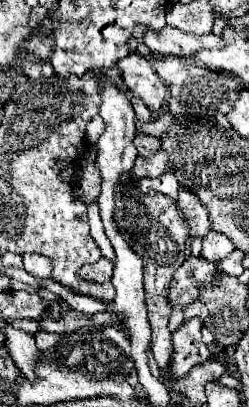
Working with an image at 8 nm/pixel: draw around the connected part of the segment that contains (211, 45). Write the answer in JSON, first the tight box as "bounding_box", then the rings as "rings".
{"bounding_box":[143,26,225,60],"rings":[[[165,26],[161,32],[155,30],[145,32],[143,42],[151,52],[159,52],[161,56],[181,56],[187,60],[193,58],[197,50],[217,50],[225,45],[222,38],[214,34],[195,36],[195,34],[185,34],[171,26]]]}

